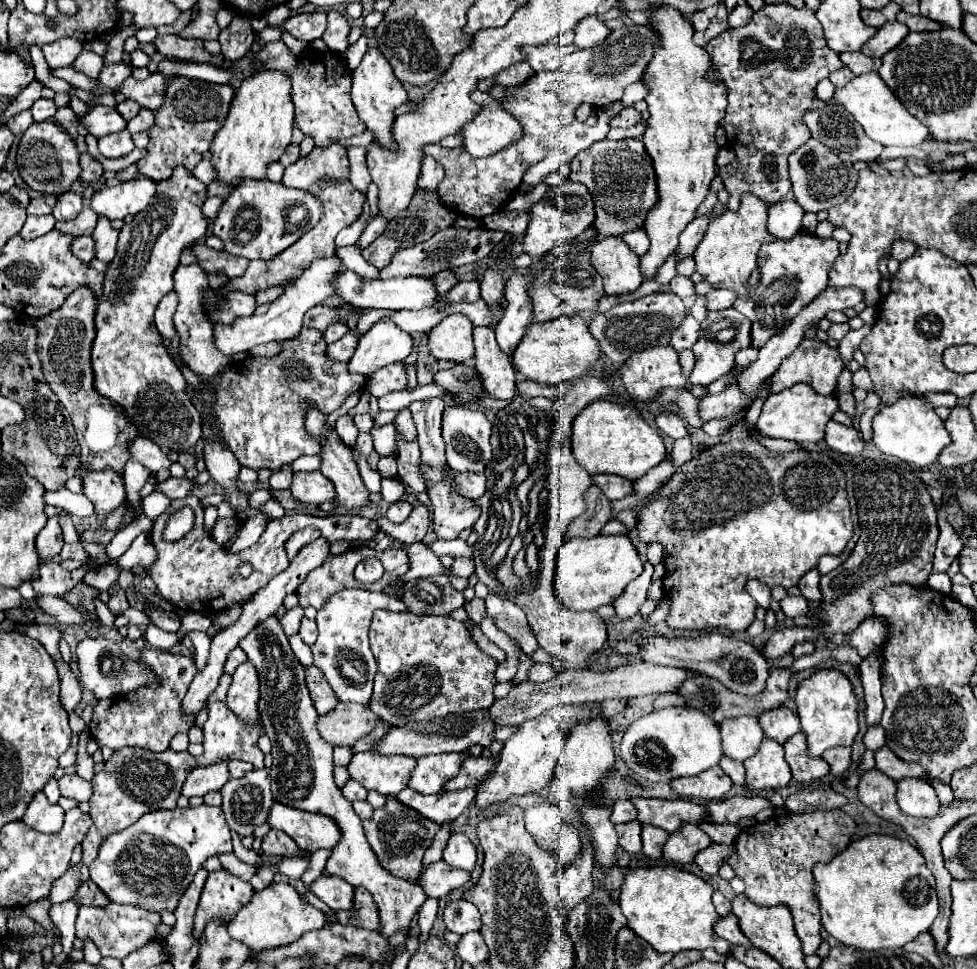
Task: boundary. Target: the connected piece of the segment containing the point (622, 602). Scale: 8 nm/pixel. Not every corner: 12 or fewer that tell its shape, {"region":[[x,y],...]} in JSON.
{"region":[[653,564],[613,602],[619,618],[631,618],[647,600]]}

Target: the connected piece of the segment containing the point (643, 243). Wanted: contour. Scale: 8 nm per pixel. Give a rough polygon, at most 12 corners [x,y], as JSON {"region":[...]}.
{"region":[[643,230],[623,236],[627,246],[641,258],[647,254],[649,240]]}

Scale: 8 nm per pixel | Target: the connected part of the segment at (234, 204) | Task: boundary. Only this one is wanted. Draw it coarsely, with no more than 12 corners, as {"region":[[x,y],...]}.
{"region":[[243,180],[213,234],[225,252],[269,260],[323,218],[283,182]]}

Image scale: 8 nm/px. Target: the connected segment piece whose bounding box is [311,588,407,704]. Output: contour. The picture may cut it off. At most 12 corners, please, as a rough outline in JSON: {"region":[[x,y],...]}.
{"region":[[353,588],[317,612],[313,660],[341,702],[369,704],[377,664],[367,632],[379,608]]}

